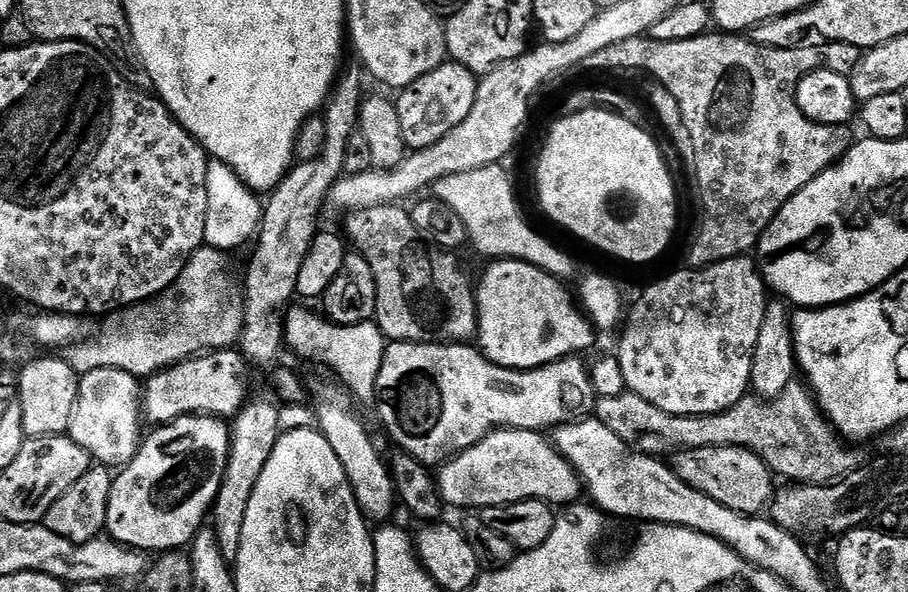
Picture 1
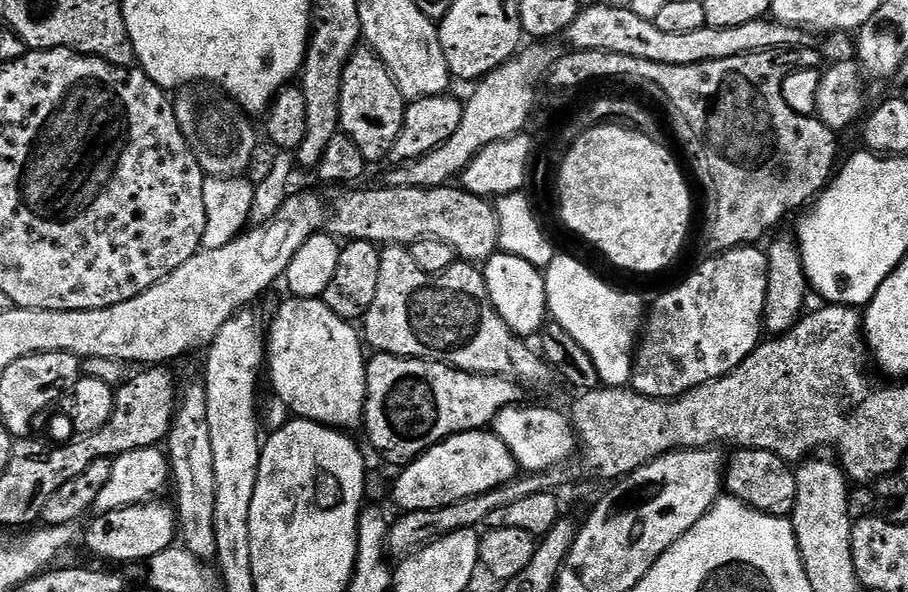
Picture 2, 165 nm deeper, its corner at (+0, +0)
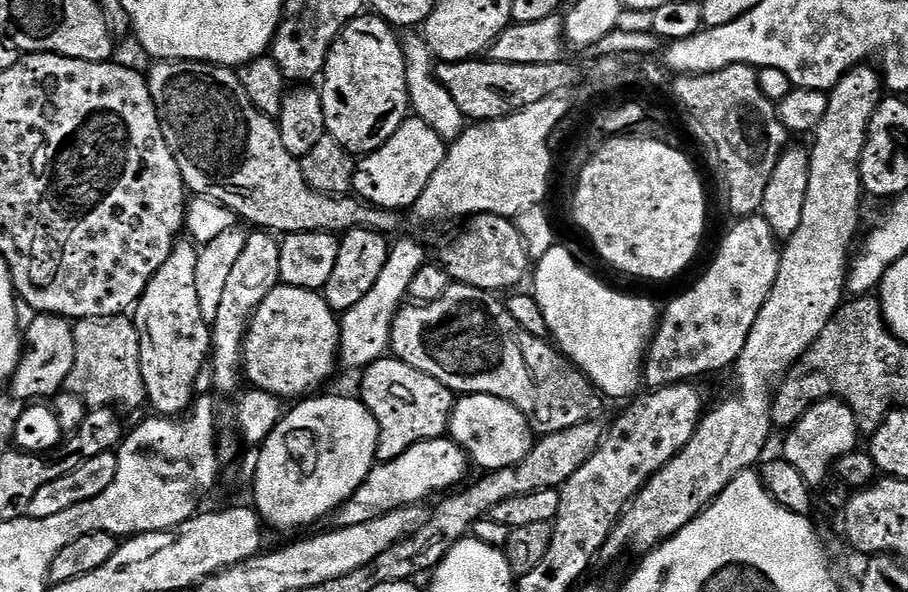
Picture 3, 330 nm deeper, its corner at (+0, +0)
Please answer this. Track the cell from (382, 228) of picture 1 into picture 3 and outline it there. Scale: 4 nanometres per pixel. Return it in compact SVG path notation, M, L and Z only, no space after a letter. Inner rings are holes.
M454 282L446 294L438 298L438 302L405 303L392 323L390 352L395 359L414 366L414 370L422 370L422 374L438 378L438 382L442 382L442 386L446 386L453 394L490 394L510 402L527 418L529 428L537 437L558 434L562 430L570 430L570 426L587 424L600 408L601 397L596 385L575 364L565 359L548 340L534 339L529 332L520 329L518 322L510 318L503 299L474 286ZM528 343L532 343L532 349L527 356L524 344Z

